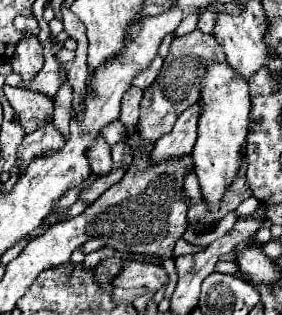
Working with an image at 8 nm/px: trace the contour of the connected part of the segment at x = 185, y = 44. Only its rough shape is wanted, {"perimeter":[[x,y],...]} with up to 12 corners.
{"perimeter":[[200,30],[174,38],[140,102],[140,136],[156,142],[198,102],[206,60],[222,46]]}

